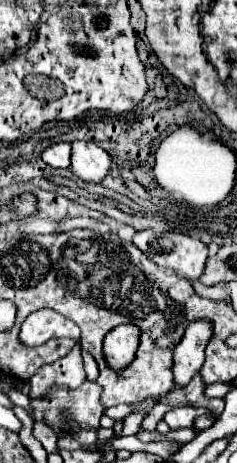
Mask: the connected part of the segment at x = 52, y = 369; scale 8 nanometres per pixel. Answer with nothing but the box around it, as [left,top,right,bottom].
[30,344,86,399]

